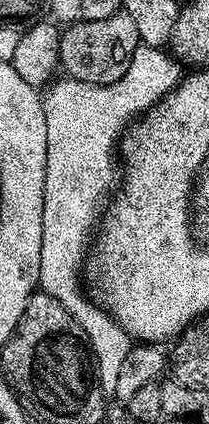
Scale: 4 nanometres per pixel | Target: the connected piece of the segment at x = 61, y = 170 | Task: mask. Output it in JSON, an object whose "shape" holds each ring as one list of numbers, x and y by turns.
{"shape":[[139,43,136,54,132,54,132,62,128,62,128,70,124,70,124,78,111,84,89,84,69,78,58,78,45,89,42,96,44,126,48,126,48,158,44,166,44,216,40,222,38,288,60,302,68,314,79,323,93,355,99,386,103,396,107,398,114,395,116,377,120,375,120,366,124,366,124,358,128,358,132,337,118,325,105,308,99,306,93,299,90,301,82,293,82,284,78,281,78,275,82,272,82,260,84,264,87,259,92,237,115,191,116,181,120,176,119,169,118,172,114,169,116,149,124,133,131,127,130,119,138,115,141,117,160,105,167,94,178,87,183,76,183,65,175,60,169,51]]}

